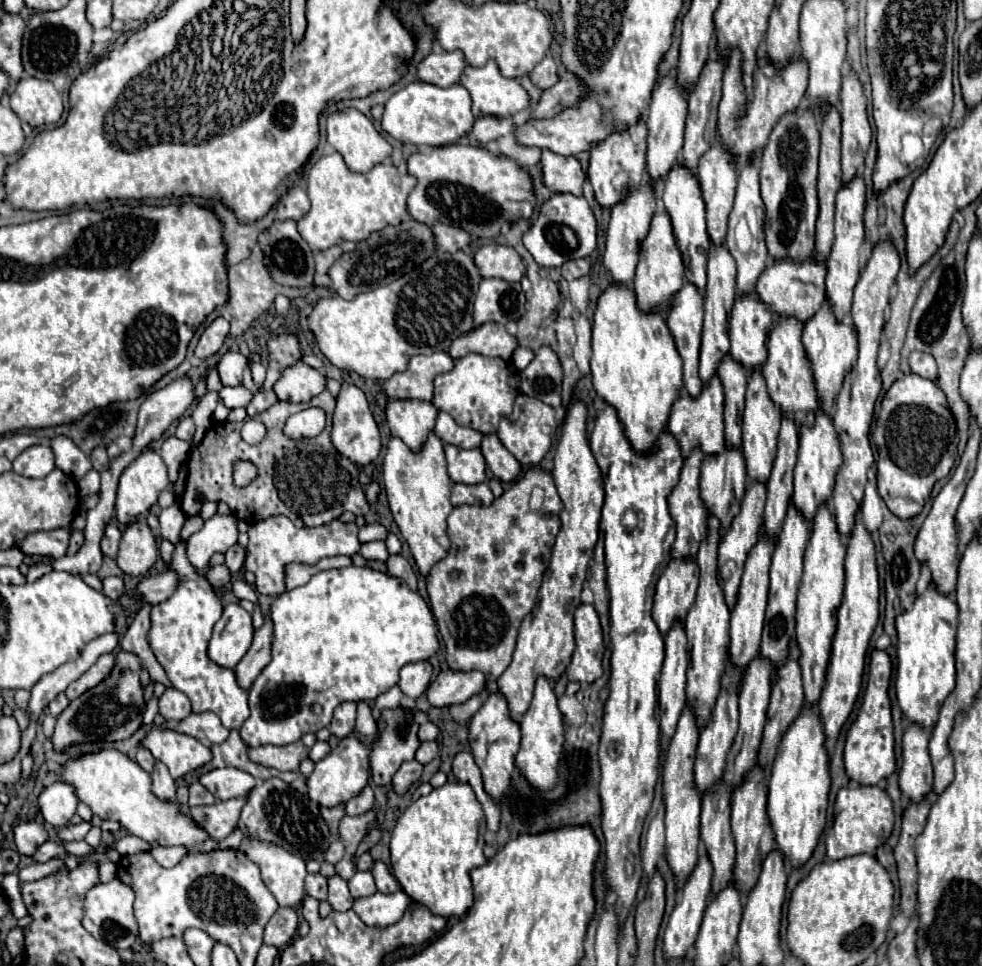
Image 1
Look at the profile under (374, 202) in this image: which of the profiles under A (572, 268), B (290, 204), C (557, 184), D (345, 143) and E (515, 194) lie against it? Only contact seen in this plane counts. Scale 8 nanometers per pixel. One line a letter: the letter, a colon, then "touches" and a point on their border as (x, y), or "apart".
A: apart
B: touches (309, 203)
C: apart
D: touches (353, 170)
E: touches (411, 190)

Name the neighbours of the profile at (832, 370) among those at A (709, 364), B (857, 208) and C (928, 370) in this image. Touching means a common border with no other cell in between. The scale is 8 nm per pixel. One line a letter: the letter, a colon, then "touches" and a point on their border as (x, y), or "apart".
A: apart
B: touches (832, 309)
C: apart

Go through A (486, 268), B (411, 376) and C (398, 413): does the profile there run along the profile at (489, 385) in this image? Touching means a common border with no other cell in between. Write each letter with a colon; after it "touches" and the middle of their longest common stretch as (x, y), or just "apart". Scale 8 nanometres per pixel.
A: apart
B: touches (437, 376)
C: touches (435, 406)

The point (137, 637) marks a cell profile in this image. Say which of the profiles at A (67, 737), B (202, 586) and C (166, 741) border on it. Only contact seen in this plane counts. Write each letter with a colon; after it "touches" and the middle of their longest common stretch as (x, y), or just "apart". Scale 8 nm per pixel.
A: touches (134, 654)
B: touches (152, 649)
C: apart

